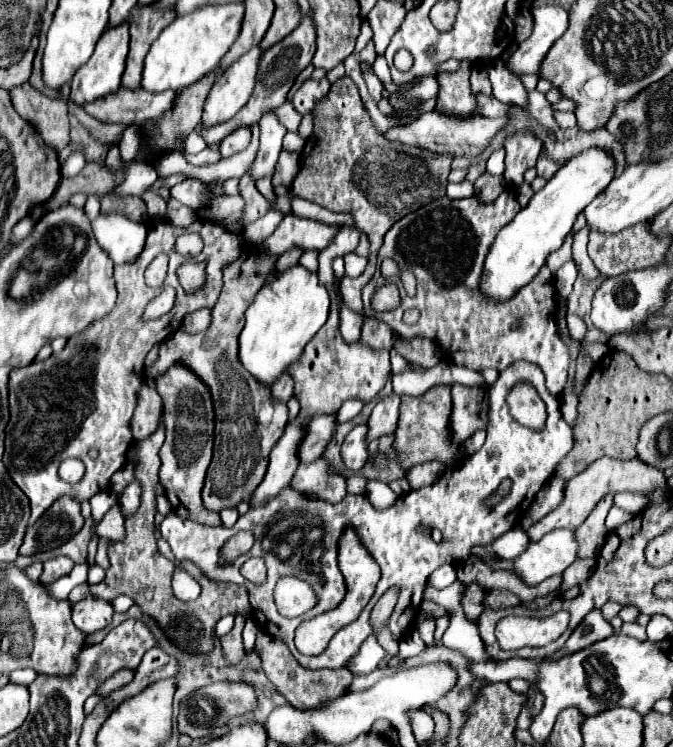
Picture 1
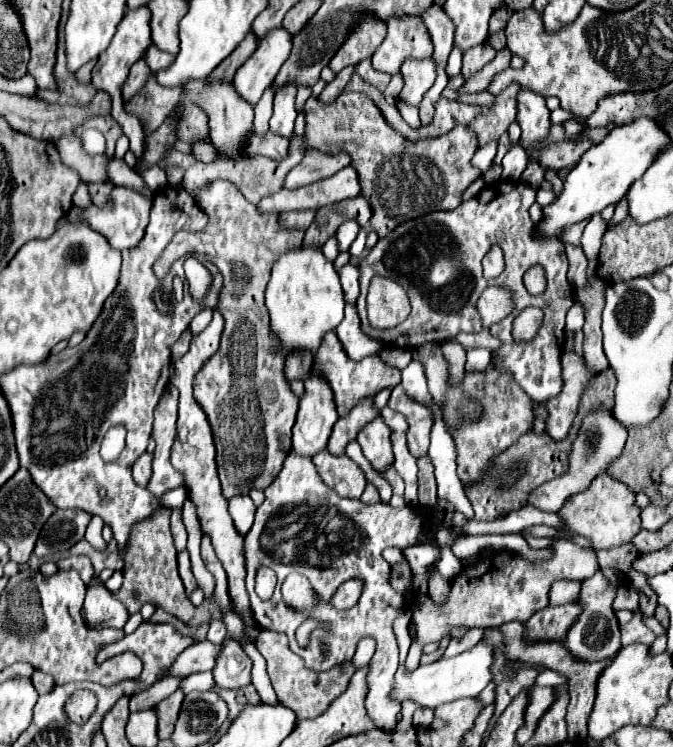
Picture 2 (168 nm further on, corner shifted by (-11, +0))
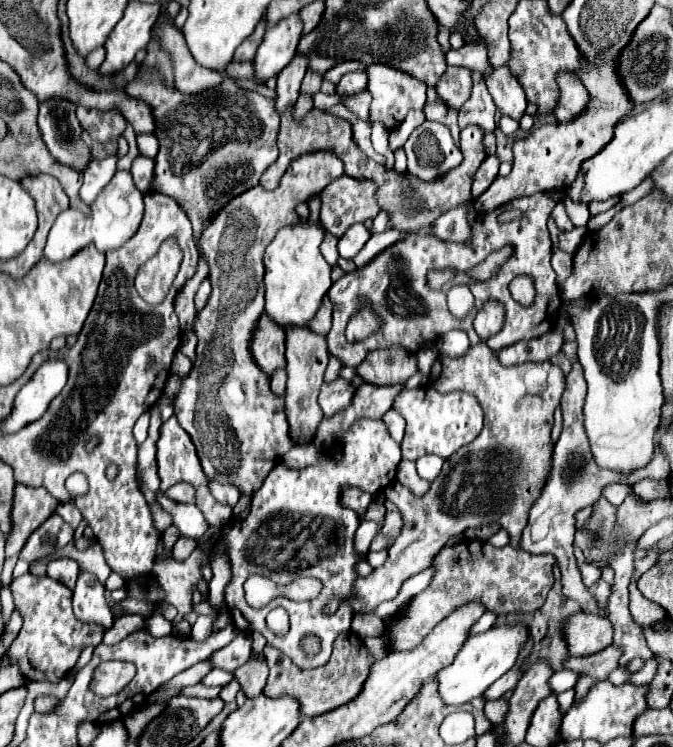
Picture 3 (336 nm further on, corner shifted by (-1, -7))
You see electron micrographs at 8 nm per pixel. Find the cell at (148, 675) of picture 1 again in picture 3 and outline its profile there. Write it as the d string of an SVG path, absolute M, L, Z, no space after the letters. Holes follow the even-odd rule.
M239 632L237 638L225 646L223 650L217 650L209 660L215 668L225 668L229 672L233 672L235 668L239 668L241 664L245 664L247 660L253 658L253 638L249 632Z

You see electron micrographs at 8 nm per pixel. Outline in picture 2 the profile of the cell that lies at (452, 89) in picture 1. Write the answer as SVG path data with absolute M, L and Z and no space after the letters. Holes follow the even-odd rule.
M483 43L483 45L477 45L477 47L471 47L467 53L463 53L463 73L464 78L469 78L473 73L481 71L487 63L493 61L495 57L495 49L489 45L489 43Z

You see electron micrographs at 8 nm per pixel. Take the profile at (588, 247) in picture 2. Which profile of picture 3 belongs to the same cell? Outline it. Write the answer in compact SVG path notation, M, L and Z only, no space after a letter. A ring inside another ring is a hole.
M563 196L561 198L561 204L565 206L565 212L569 216L569 220L577 226L585 226L589 222L589 210L585 204L579 204L579 202L573 202L569 196Z

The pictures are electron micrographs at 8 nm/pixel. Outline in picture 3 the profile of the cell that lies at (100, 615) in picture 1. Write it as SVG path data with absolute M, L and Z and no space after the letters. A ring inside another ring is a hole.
M83 570L79 572L73 588L73 612L81 622L101 624L105 628L113 626L113 616L105 600L105 588L95 574Z

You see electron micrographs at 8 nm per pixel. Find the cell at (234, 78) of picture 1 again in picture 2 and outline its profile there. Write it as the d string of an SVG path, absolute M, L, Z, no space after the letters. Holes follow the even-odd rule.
M279 27L279 29L273 29L271 33L265 35L263 41L259 41L259 47L255 49L255 53L245 61L243 67L237 69L235 77L233 77L233 87L235 91L251 105L257 105L257 101L261 99L263 91L273 83L275 75L279 73L281 65L285 63L285 59L289 57L289 51L291 51L291 35Z

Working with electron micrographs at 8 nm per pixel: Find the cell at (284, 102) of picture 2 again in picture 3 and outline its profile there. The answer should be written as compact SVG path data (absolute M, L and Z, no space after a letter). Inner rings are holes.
M299 54L293 58L293 62L289 66L285 66L279 76L277 76L277 112L283 112L289 104L293 104L299 96L299 88L301 88L301 80L305 76L305 72L309 70L309 60L305 54Z

